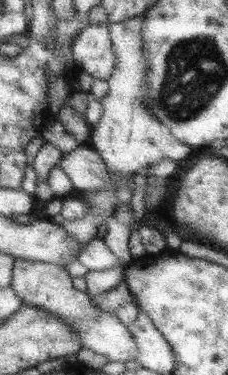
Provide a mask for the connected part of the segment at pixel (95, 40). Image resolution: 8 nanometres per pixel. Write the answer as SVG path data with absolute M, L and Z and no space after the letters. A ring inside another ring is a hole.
M110 23L89 24L71 41L70 51L76 66L95 79L107 80L115 70L116 54L110 37Z

